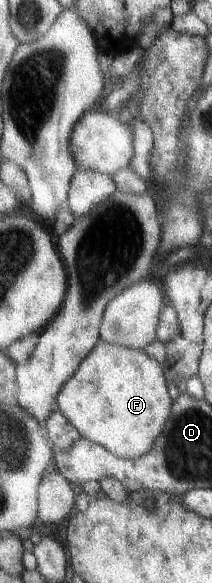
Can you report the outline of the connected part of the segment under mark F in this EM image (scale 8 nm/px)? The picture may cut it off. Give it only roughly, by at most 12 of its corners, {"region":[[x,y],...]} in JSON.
{"region":[[101,340],[58,395],[83,438],[142,458],[173,412],[163,365]]}

